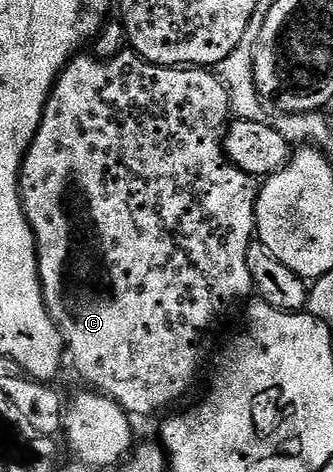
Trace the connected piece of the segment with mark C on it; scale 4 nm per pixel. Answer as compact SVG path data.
M123 50L116 54L114 58L99 60L93 54L75 55L74 59L66 65L58 74L58 81L54 84L54 90L50 93L46 109L42 115L42 121L38 127L38 133L34 135L34 140L30 143L30 149L26 152L26 160L22 164L22 175L20 177L20 195L22 198L22 208L26 212L28 222L34 231L34 241L38 247L38 273L42 283L42 293L46 309L50 311L50 316L54 319L55 326L60 330L65 351L68 353L68 360L74 363L74 368L87 380L91 389L97 390L104 396L109 396L115 400L131 417L150 416L153 412L158 412L161 408L166 408L169 404L174 404L190 387L194 384L194 379L198 376L198 367L202 364L202 348L198 343L205 338L206 332L210 332L218 324L218 319L225 314L229 308L234 308L238 303L241 305L247 299L246 295L254 292L252 274L248 274L248 250L256 236L256 225L254 222L254 211L258 201L259 181L250 176L244 170L235 166L226 156L224 147L224 137L226 129L232 119L230 111L230 95L224 85L221 76L215 74L210 68L199 68L197 66L179 66L177 68L165 68L159 64L153 64L144 59L133 50Z

